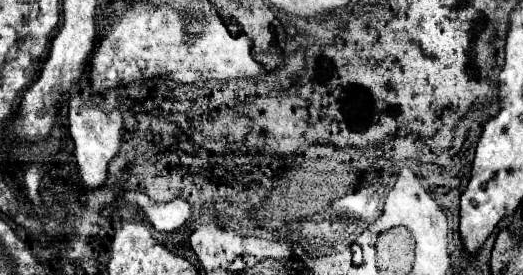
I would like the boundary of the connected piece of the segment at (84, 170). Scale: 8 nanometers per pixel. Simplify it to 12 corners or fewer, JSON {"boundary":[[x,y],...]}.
{"boundary":[[69,99],[69,135],[85,187],[119,153],[121,111]]}

